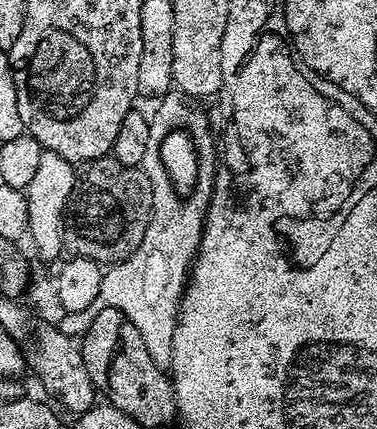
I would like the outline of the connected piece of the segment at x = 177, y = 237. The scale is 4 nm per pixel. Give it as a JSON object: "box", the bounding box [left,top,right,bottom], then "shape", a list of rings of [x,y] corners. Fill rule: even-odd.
{"box":[97,91,219,367],"shape":[[[170,91],[160,98],[158,105],[161,106],[151,113],[151,139],[147,139],[147,155],[143,155],[145,176],[153,188],[149,226],[143,235],[143,243],[135,247],[126,261],[110,264],[104,270],[97,299],[102,306],[115,307],[126,321],[135,323],[135,327],[139,327],[139,335],[143,335],[143,343],[147,343],[151,359],[159,366],[169,367],[173,363],[173,340],[177,318],[181,315],[181,297],[185,294],[193,258],[197,256],[201,242],[209,200],[215,188],[219,153],[213,150],[209,121],[203,110],[193,106],[196,104],[190,103],[180,92]],[[180,129],[192,137],[193,146],[197,148],[197,178],[193,188],[184,195],[173,185],[161,158],[161,144],[169,133]]]}

